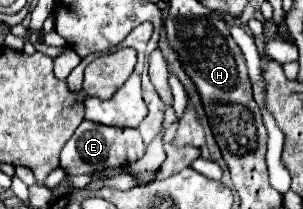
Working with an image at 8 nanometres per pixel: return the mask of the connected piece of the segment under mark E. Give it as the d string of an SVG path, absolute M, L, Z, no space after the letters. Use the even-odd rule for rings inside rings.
M83 120L75 130L75 134L63 146L61 166L67 170L67 174L87 174L107 166L119 166L123 162L135 162L143 156L143 152L145 144L137 128L109 128L103 124Z

